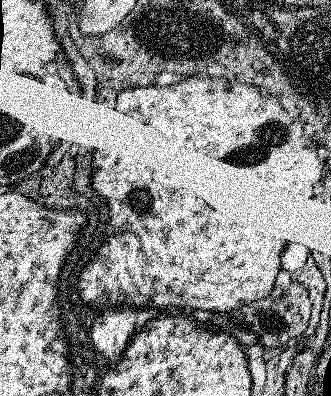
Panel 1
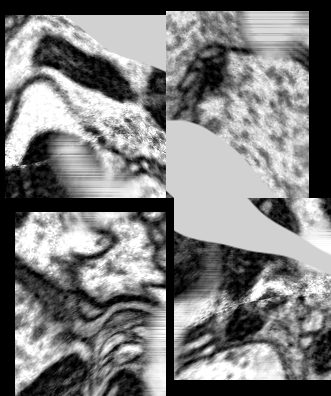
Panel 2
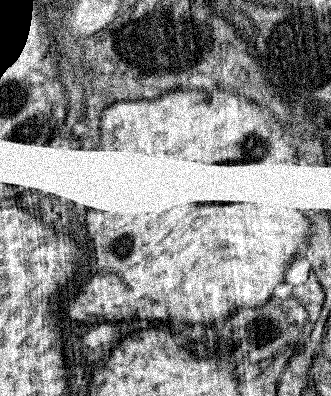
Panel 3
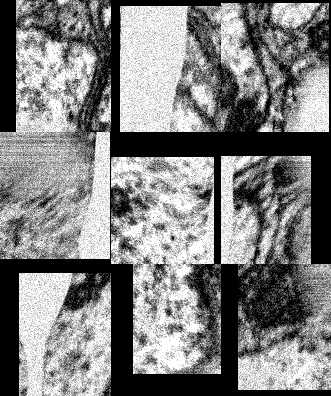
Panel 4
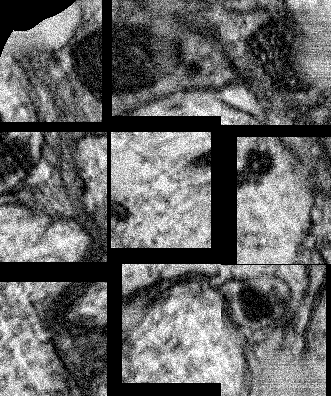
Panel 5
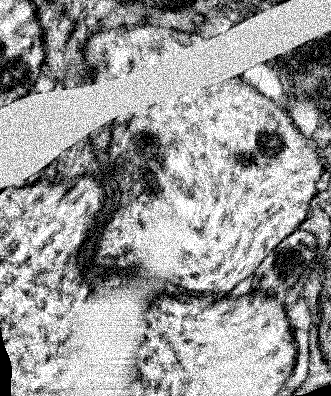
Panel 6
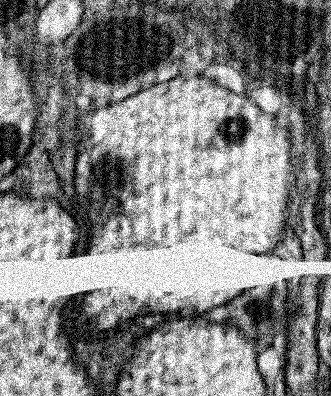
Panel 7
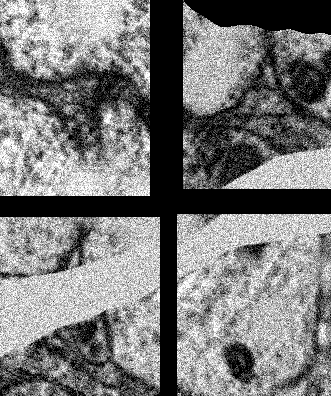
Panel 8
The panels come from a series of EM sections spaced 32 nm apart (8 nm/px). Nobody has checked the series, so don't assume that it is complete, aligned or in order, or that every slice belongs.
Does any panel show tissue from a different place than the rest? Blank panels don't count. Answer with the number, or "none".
2

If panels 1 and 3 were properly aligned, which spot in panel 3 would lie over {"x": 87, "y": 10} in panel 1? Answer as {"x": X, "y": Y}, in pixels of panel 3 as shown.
{"x": 69, "y": 14}

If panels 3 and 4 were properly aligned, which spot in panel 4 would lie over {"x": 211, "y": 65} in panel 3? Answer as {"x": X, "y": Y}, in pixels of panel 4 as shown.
{"x": 318, "y": 319}

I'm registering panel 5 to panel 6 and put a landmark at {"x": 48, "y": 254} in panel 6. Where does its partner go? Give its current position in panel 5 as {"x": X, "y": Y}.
{"x": 26, "y": 288}

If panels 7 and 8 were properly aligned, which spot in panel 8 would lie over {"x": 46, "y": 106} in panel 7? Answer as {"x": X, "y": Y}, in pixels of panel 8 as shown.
{"x": 328, "y": 128}

